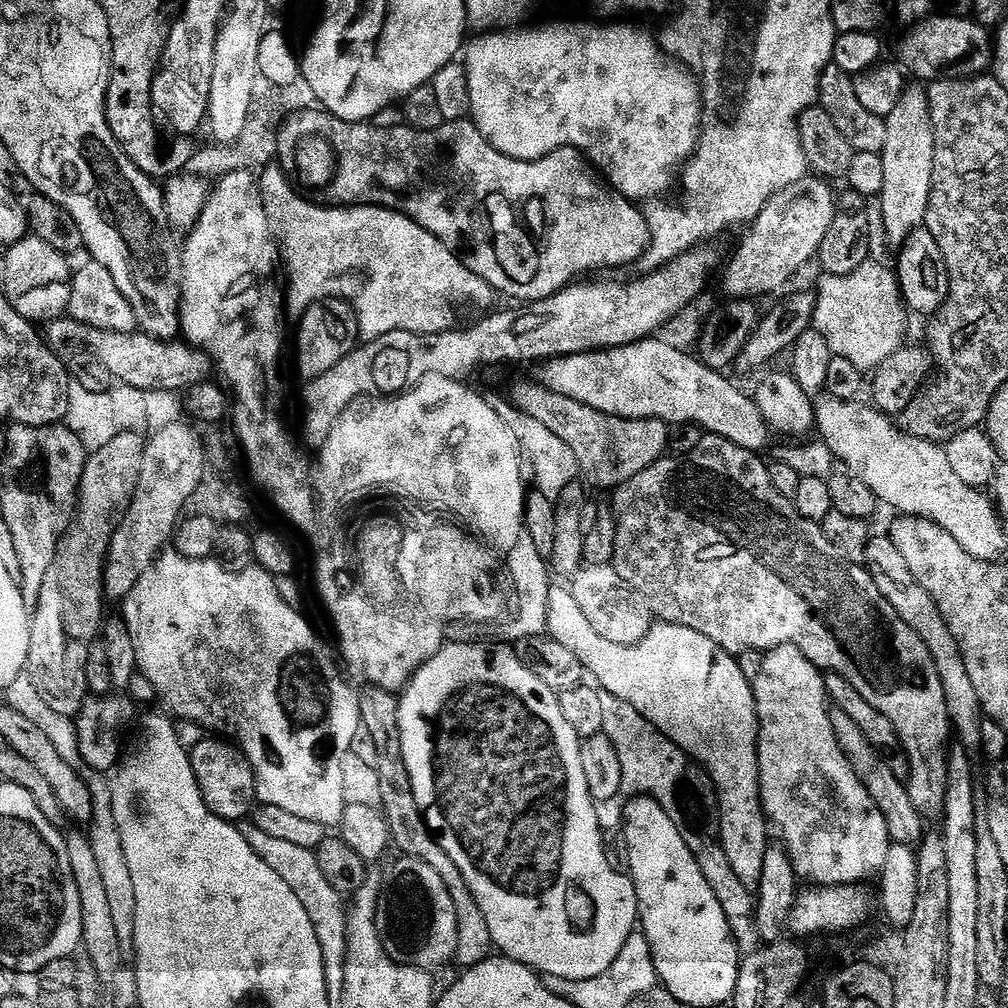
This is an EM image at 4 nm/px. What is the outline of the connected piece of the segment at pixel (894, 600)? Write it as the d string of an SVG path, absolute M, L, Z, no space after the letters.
M873 535L868 542L868 559L866 561L868 573L874 578L878 590L898 610L902 622L910 626L926 642L930 654L934 658L934 666L938 666L938 678L942 678L942 690L946 698L948 707L948 717L952 719L952 727L957 737L961 736L963 743L969 749L976 750L981 747L982 726L985 717L982 715L978 690L970 678L970 670L964 661L964 652L960 648L960 643L954 638L950 626L944 621L942 610L934 602L934 598L918 582L914 576L914 570L910 570L906 558L902 555L902 550L887 535Z

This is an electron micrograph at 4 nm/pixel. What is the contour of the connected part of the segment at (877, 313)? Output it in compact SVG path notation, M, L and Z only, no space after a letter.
M868 259L865 264L858 266L854 274L849 276L824 276L820 289L815 289L814 297L816 309L812 314L815 331L820 332L822 338L830 346L833 356L841 356L852 362L863 374L871 373L890 354L897 352L905 343L904 340L904 312L897 275L888 270L884 264L875 264L875 259Z

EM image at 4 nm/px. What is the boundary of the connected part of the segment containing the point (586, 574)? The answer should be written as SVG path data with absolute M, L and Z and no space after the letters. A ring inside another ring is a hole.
M607 564L581 567L580 571L571 577L570 587L574 602L578 602L582 614L586 614L586 622L590 622L590 626L594 626L595 632L606 638L606 642L637 644L642 642L642 638L646 638L646 634L652 629L652 609L630 585L618 578L615 568Z

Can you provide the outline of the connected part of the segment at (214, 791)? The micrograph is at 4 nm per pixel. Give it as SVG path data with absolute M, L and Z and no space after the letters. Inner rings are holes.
M205 738L189 751L189 756L207 808L223 820L235 824L245 821L253 813L257 799L256 778L243 752L227 741Z

